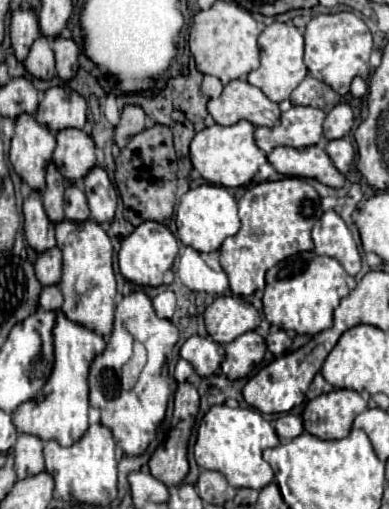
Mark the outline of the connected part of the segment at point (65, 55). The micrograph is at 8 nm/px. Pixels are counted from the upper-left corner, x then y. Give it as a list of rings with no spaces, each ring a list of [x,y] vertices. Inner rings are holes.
[[[57,37],[53,39],[53,53],[55,53],[55,63],[57,63],[57,75],[61,77],[61,81],[69,81],[75,77],[79,63],[79,47],[75,45],[73,39],[63,39]]]

